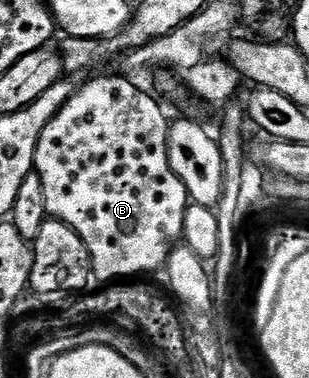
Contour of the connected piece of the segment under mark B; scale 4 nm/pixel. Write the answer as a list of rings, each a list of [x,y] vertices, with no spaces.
[[[99,76],[96,78],[96,80],[89,81],[88,84],[82,85],[80,83],[78,87],[76,87],[76,90],[72,96],[68,98],[68,101],[65,102],[63,106],[61,106],[60,112],[57,113],[57,115],[49,122],[49,126],[45,126],[45,130],[41,130],[41,138],[37,142],[37,154],[35,155],[34,171],[37,171],[41,174],[41,186],[45,189],[45,210],[47,211],[47,215],[50,217],[50,219],[65,222],[69,226],[73,226],[73,230],[77,230],[77,234],[81,234],[81,238],[85,242],[85,246],[91,255],[91,271],[96,281],[103,280],[99,282],[123,282],[128,278],[143,278],[143,275],[145,275],[146,272],[155,272],[158,270],[158,268],[160,271],[160,269],[166,265],[167,260],[170,258],[171,249],[180,243],[181,237],[183,235],[183,227],[185,226],[185,210],[187,209],[189,203],[189,197],[187,195],[187,191],[185,190],[185,186],[181,182],[181,178],[177,178],[177,174],[169,162],[170,133],[171,129],[169,127],[169,119],[167,120],[166,114],[163,113],[162,106],[159,105],[158,102],[155,101],[149,93],[142,92],[142,90],[139,89],[133,81],[126,80],[126,78],[123,76]]]

